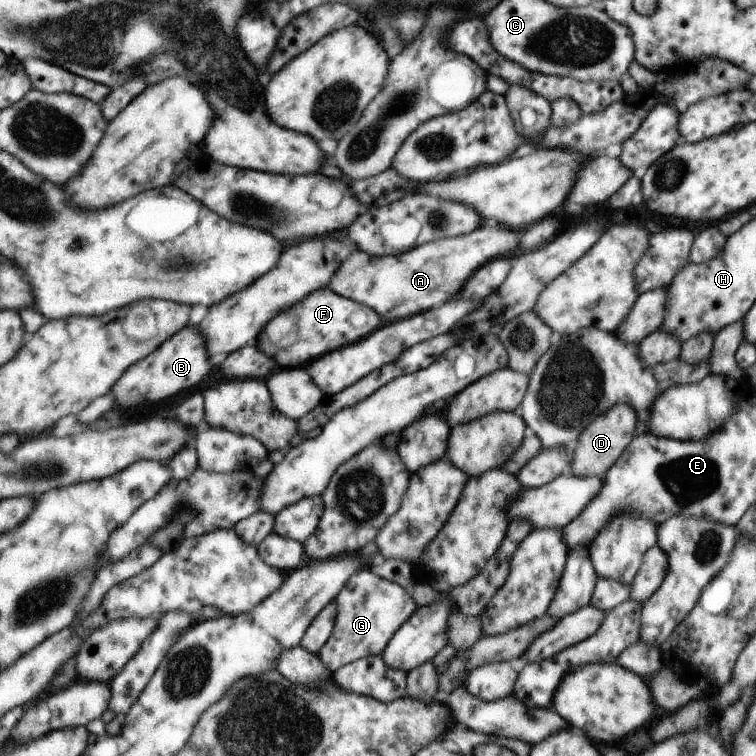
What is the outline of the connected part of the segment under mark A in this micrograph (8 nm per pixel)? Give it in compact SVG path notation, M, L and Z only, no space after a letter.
M497 224L496 226L481 225L466 235L437 239L396 255L374 257L355 250L334 270L326 287L336 295L371 307L381 316L383 322L393 322L445 304L451 297L461 292L462 286L483 265L496 258L513 256L509 252L515 250L515 246L517 246L517 232Z

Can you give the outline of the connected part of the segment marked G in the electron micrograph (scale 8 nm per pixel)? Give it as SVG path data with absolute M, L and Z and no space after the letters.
M357 569L346 580L337 596L332 635L319 649L317 656L331 671L360 658L380 655L399 628L417 608L410 592L398 584L376 577L369 569Z

